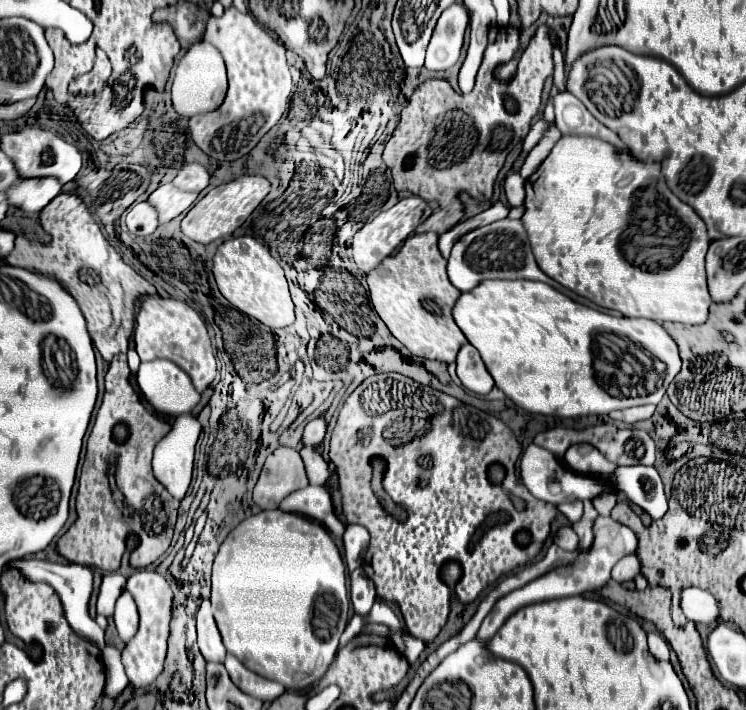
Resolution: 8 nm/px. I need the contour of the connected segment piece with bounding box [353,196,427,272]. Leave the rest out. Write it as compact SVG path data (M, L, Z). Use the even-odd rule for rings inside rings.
M407 196L407 198L401 198L389 210L381 210L373 220L363 224L363 228L357 230L357 234L353 236L353 260L355 260L355 264L363 272L377 268L379 262L383 258L387 258L421 224L425 208L427 208L427 202L423 202L419 196Z

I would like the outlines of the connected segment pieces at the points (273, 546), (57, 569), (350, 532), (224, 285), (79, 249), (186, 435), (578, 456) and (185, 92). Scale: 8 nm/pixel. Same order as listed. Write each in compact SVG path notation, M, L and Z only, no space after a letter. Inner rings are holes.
M263 510L255 516L249 516L247 520L243 520L235 530L229 532L229 536L225 538L225 542L221 544L215 562L213 562L213 586L211 586L211 604L215 610L215 620L223 638L223 644L227 648L229 654L237 656L243 666L247 662L247 668L261 674L263 678L275 680L285 684L287 690L305 690L311 684L315 684L317 680L321 680L325 676L325 672L329 670L329 664L333 662L335 654L337 654L337 646L339 646L339 638L343 634L347 625L347 612L349 612L349 594L347 594L347 576L345 576L345 564L341 560L341 554L331 538L331 534L325 530L323 524L309 520L305 516L299 514L291 514L291 512L281 512L281 510Z
M15 560L11 562L11 566L15 566L17 570L23 572L25 578L29 580L43 580L47 584L51 584L63 602L63 610L65 610L65 618L69 622L69 626L87 642L95 644L99 650L105 648L105 640L103 640L103 630L97 626L97 622L89 616L87 604L89 604L89 596L93 590L93 572L87 566L81 564L55 564L55 562L41 562L41 560Z
M347 524L343 542L345 542L345 562L351 572L363 562L363 554L369 548L369 530L359 524Z
M253 236L225 240L213 258L213 274L219 292L245 316L251 316L269 328L285 328L295 322L295 306L289 294L285 272L271 256L269 246L255 240Z
M61 192L61 196L57 196L57 200L49 204L49 208L43 208L39 212L39 222L45 228L45 232L51 234L53 238L51 244L39 244L23 236L17 236L15 250L5 258L5 262L35 274L49 276L57 280L63 288L67 288L67 292L77 300L87 320L87 328L93 338L93 344L101 352L103 360L111 362L113 356L127 352L129 338L133 334L133 324L135 324L135 300L145 294L155 294L157 292L155 286L149 284L141 274L137 274L131 266L123 262L123 258L115 252L115 248L105 240L99 224L93 220L93 216L89 214L87 206L79 196ZM107 282L119 282L125 290L125 318L115 338L103 338L103 332L113 324L111 308L105 296Z
M185 414L173 420L171 430L173 444L165 444L165 448L169 448L169 452L165 452L165 464L153 464L153 474L173 498L181 500L191 482L193 452L201 432L201 424L197 416Z
M575 444L565 452L563 458L573 472L589 470L589 472L581 472L581 474L587 474L587 476L611 476L611 472L617 470L617 464L607 460L591 444Z
M205 40L195 42L187 50L187 54L179 60L177 70L175 70L175 78L171 86L171 102L173 102L175 112L179 116L193 118L197 114L217 110L219 104L225 100L225 92L227 92L227 70L225 70L225 62L219 50Z

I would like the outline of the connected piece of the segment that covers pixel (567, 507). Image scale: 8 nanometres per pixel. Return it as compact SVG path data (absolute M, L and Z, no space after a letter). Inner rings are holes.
M581 501L565 503L558 506L558 510L574 524L583 514L583 503Z

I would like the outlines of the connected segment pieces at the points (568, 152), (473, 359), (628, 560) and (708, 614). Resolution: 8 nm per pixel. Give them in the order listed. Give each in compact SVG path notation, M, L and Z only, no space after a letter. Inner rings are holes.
M561 136L559 142L553 146L551 154L543 160L543 164L537 168L537 172L527 180L525 184L525 214L521 218L529 244L533 248L533 256L537 260L537 266L553 280L563 284L565 288L577 292L579 296L589 298L601 308L611 308L621 312L623 316L635 316L635 318L651 318L657 322L683 322L683 324L703 324L707 320L707 310L711 306L711 298L707 292L707 280L705 280L705 254L709 246L709 236L705 230L705 222L695 214L691 206L681 202L665 184L665 178L661 174L661 166L657 162L643 162L637 160L619 148L613 148L613 144L605 140L597 140L591 136Z
M465 344L457 354L457 376L465 388L475 394L489 394L495 386L493 376L487 372L477 348Z
M629 554L615 564L611 578L615 582L629 582L637 574L641 574L641 560L637 558L637 554Z
M685 588L681 592L681 608L683 614L693 620L693 622L703 622L703 624L711 624L719 618L719 608L715 598L701 588Z

